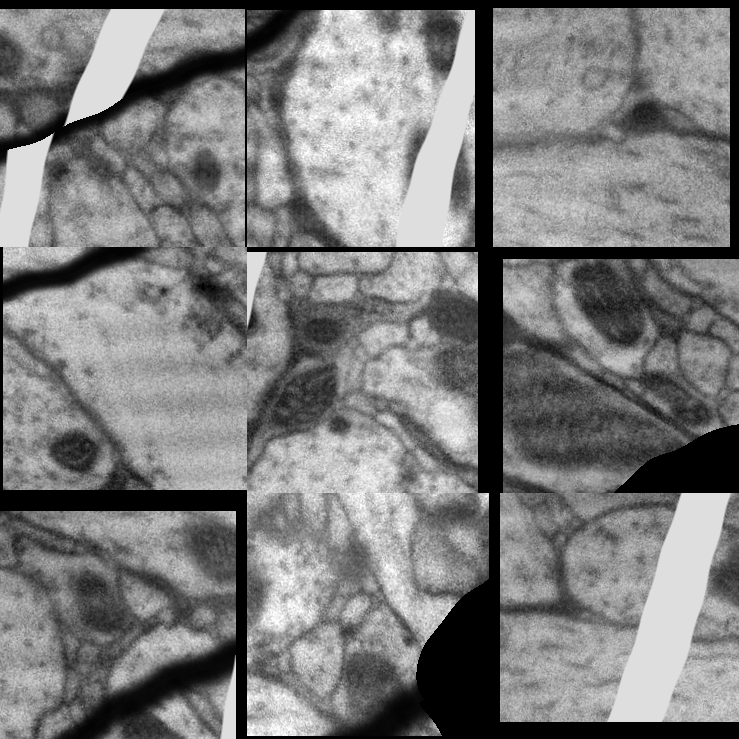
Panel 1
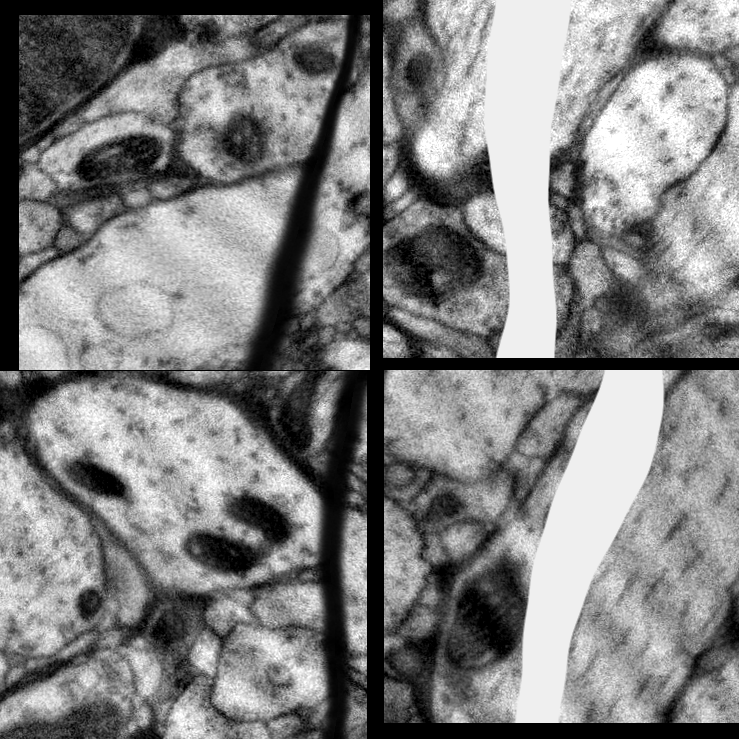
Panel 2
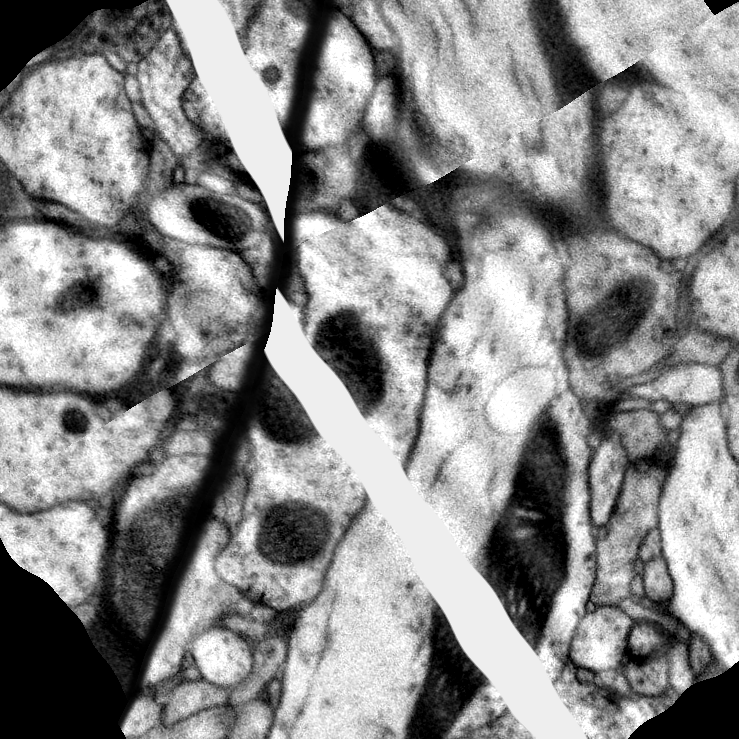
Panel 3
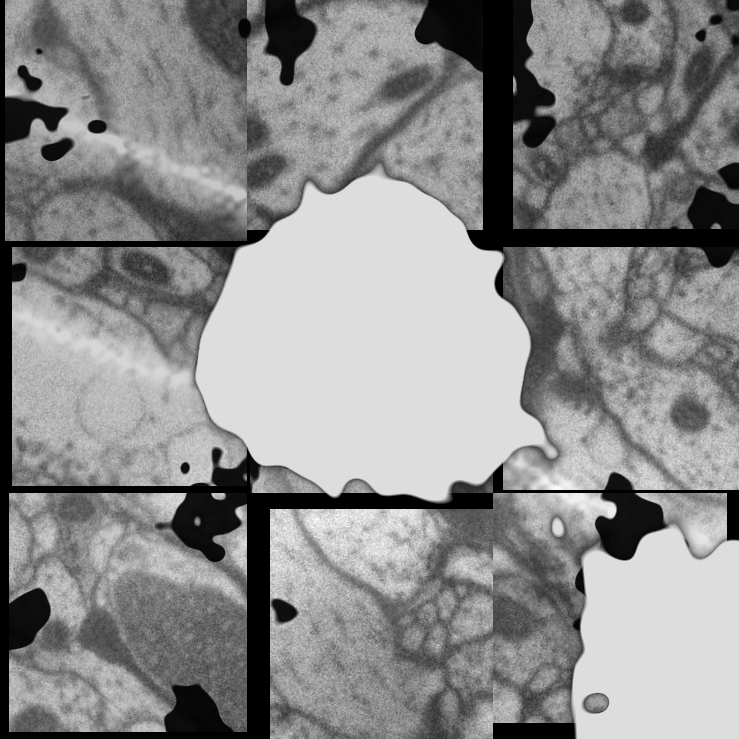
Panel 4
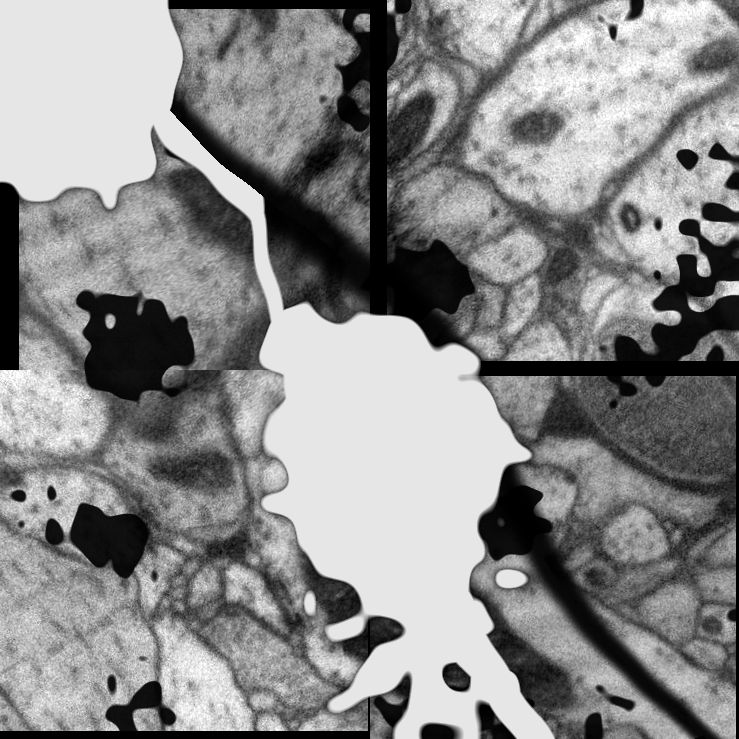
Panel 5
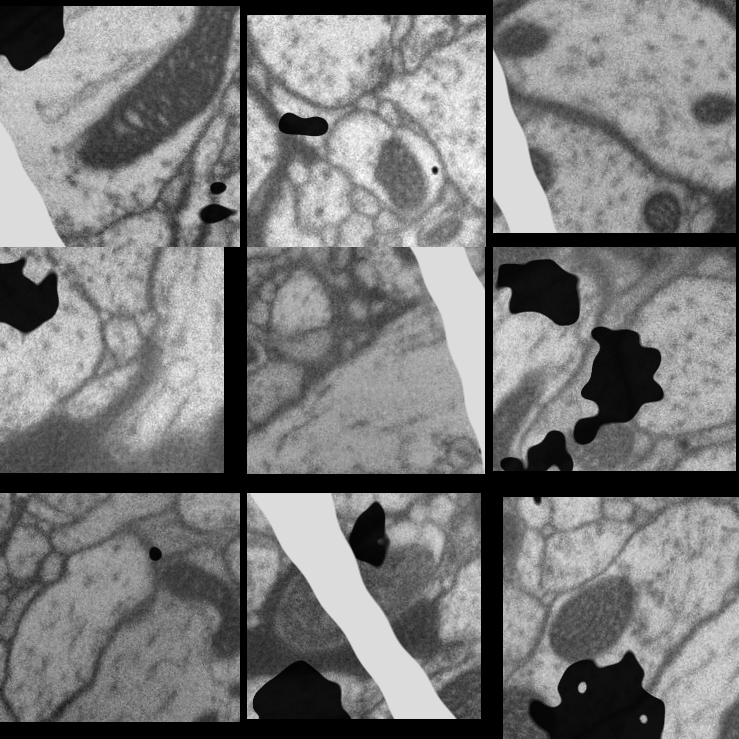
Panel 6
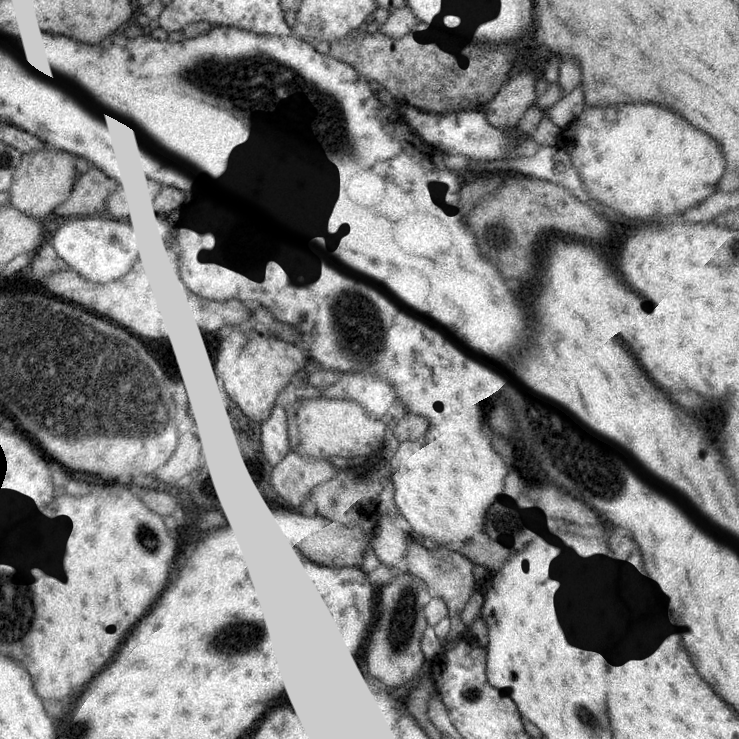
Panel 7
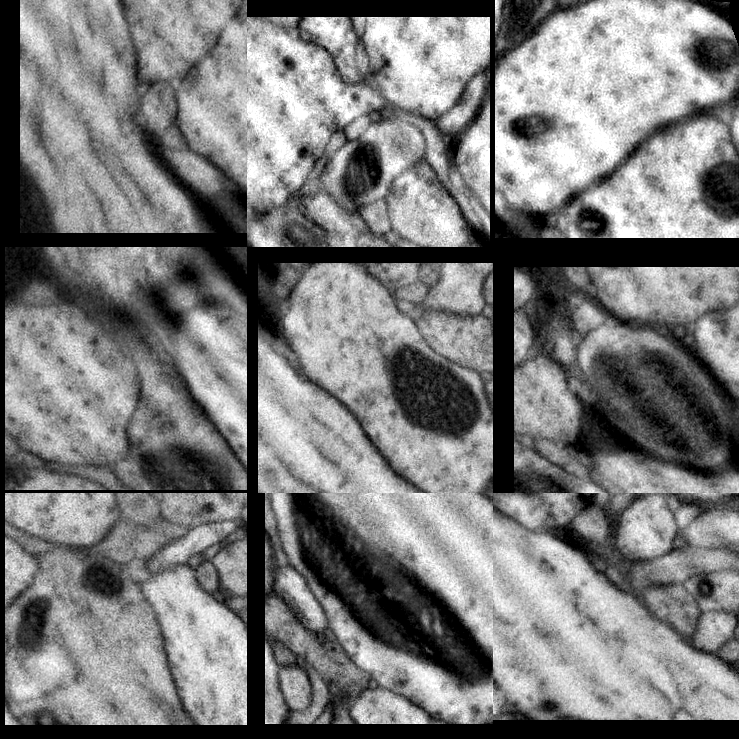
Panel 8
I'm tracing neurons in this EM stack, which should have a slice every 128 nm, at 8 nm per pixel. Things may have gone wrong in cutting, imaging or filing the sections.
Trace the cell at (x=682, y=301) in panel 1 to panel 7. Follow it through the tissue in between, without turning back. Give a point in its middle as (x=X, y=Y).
(x=91, y=188)

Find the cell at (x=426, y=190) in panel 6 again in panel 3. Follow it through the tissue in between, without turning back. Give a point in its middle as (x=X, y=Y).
(x=187, y=213)

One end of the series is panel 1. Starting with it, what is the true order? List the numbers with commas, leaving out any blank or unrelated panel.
1, 2, 4, 7, 5, 3, 8, 6

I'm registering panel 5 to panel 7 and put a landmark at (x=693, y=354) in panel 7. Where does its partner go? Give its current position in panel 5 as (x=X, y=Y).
(x=23, y=366)

